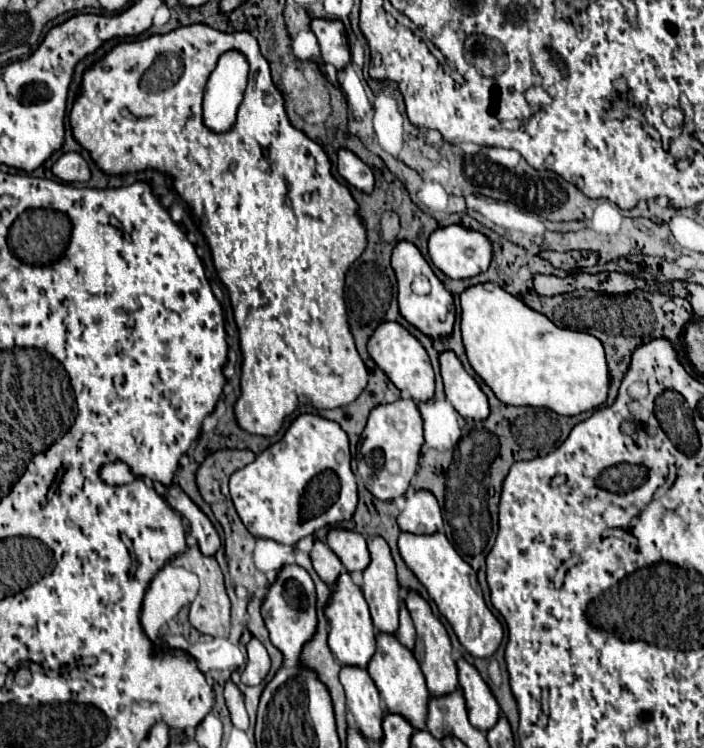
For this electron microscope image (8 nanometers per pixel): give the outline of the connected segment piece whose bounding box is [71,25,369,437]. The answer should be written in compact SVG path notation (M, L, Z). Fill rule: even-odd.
M189 25L189 27L179 27L171 33L165 35L153 35L147 37L143 41L133 41L133 43L119 43L111 49L111 53L105 55L103 61L99 61L93 69L85 71L83 75L83 87L81 93L71 109L71 127L73 127L73 137L91 153L93 161L111 175L121 175L121 173L135 173L135 171L145 171L145 169L159 169L163 173L167 173L173 179L175 191L189 203L191 213L195 217L195 223L199 225L201 233L205 235L209 247L211 247L211 255L213 255L213 263L217 269L219 279L225 283L227 291L229 291L229 299L231 299L231 307L233 309L235 323L237 323L238 335L240 340L240 350L243 353L243 365L241 365L240 389L241 397L237 399L235 405L235 415L237 415L237 423L249 431L249 433L257 433L257 435L275 435L285 417L289 417L291 413L295 413L299 409L299 397L305 397L307 403L315 409L335 409L335 407L343 407L353 403L359 393L367 387L367 369L365 363L361 361L355 343L353 343L353 335L349 331L347 325L347 311L345 311L345 301L343 301L343 285L345 285L345 273L349 269L349 265L361 257L365 245L367 245L367 237L365 237L365 227L361 225L361 219L357 217L357 203L353 201L349 189L345 185L341 185L333 175L331 175L331 163L325 155L325 151L311 141L303 131L295 129L285 113L283 107L283 95L277 91L277 87L271 81L271 73L269 73L269 63L267 59L261 55L257 39L243 31L243 33L221 33L209 25ZM223 51L241 51L247 57L249 63L249 83L245 89L245 97L243 103L237 111L237 123L231 131L223 133L223 135L215 135L211 133L205 125L203 125L203 117L201 117L201 101L203 101L203 89L205 83L211 75L211 71L215 69L219 57L223 55ZM265 95L273 97L273 103L265 103Z

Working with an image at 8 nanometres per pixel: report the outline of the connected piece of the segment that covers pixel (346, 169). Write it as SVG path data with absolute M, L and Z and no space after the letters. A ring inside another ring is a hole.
M341 149L339 161L337 161L337 171L349 185L355 185L355 189L359 189L361 193L373 191L373 183L375 183L373 173L355 153Z

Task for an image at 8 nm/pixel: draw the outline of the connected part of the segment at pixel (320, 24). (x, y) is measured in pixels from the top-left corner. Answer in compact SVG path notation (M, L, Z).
M313 19L311 31L319 41L323 63L331 63L337 71L345 69L351 63L349 45L345 39L345 27L341 21Z

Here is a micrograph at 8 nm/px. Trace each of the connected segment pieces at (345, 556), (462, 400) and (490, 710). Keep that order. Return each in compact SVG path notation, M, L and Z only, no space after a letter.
M333 529L333 531L329 531L327 545L341 559L343 567L349 573L363 571L369 565L369 561L371 561L365 537L363 535L357 535L355 531L339 531L339 529Z
M445 351L439 357L441 375L445 383L447 401L455 407L455 411L463 419L487 419L489 417L489 403L477 381L467 375L461 361L453 351Z
M459 659L457 667L459 667L459 687L461 687L465 703L467 703L467 713L469 713L471 725L477 727L479 731L493 729L501 711L499 711L499 705L497 705L495 697L491 695L487 683L481 679L477 669L473 665L469 665L465 659Z

